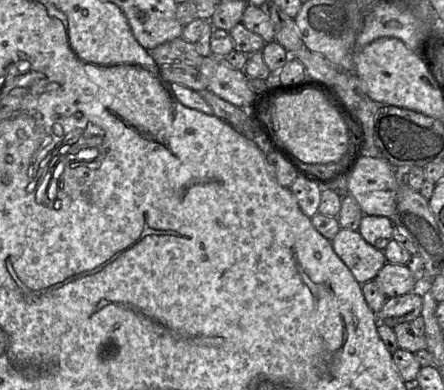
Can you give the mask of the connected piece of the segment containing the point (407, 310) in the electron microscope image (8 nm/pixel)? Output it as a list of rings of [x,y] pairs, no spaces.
[[[421,290],[387,298],[382,309],[377,313],[379,324],[393,328],[404,322],[410,322],[420,315],[422,309]]]

